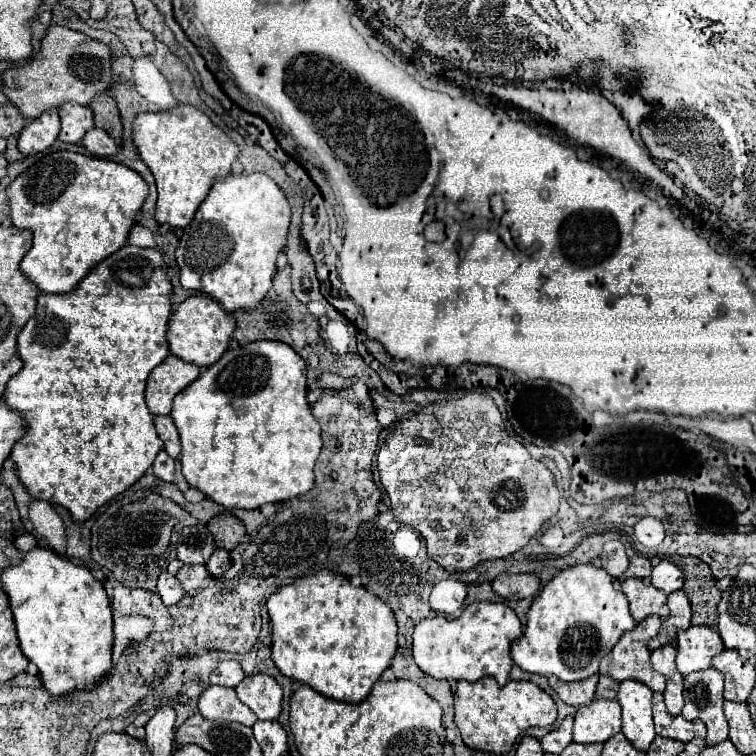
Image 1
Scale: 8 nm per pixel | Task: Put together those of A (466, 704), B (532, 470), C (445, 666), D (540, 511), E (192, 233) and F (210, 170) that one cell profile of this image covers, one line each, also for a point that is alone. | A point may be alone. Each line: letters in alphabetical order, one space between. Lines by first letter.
A
B D
C
E
F

